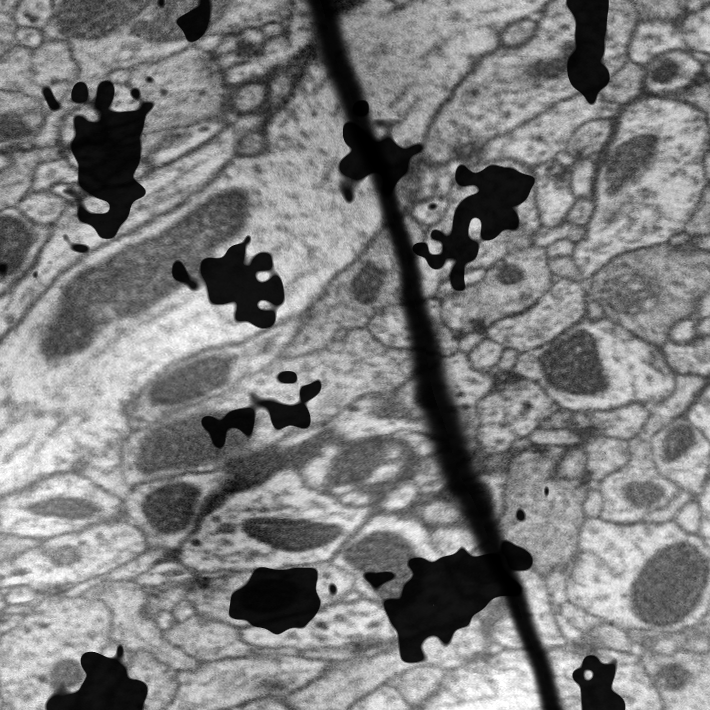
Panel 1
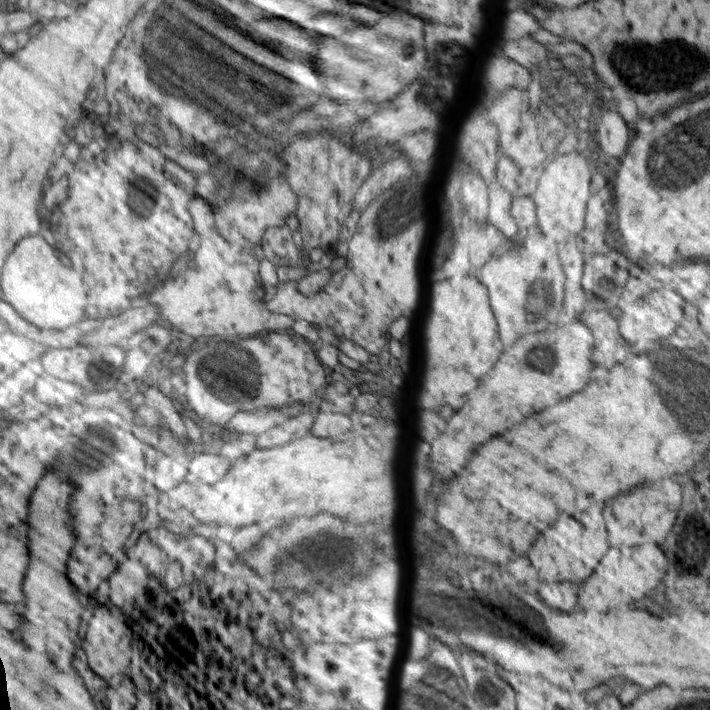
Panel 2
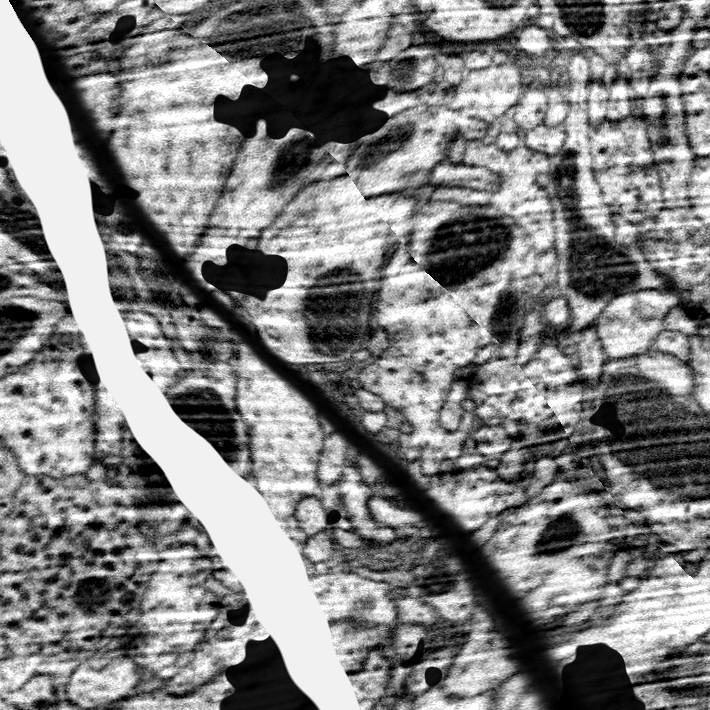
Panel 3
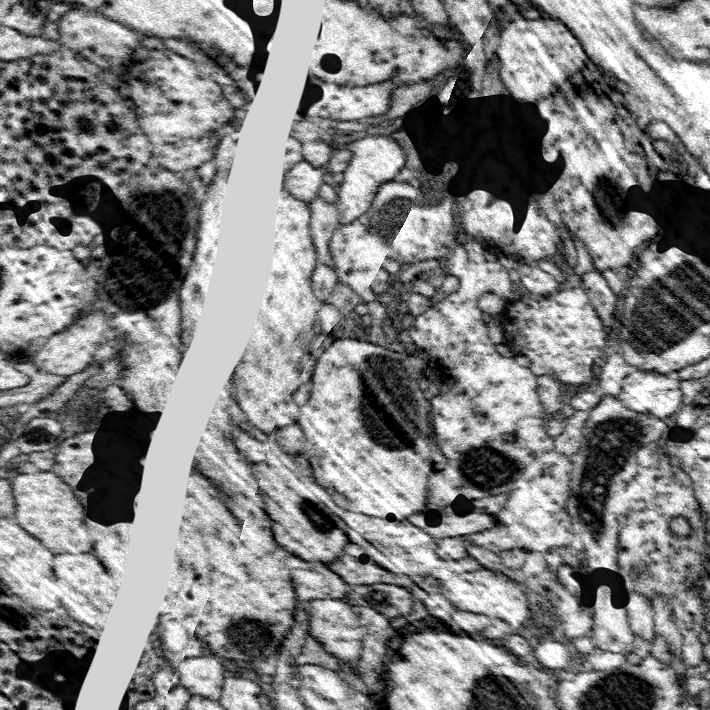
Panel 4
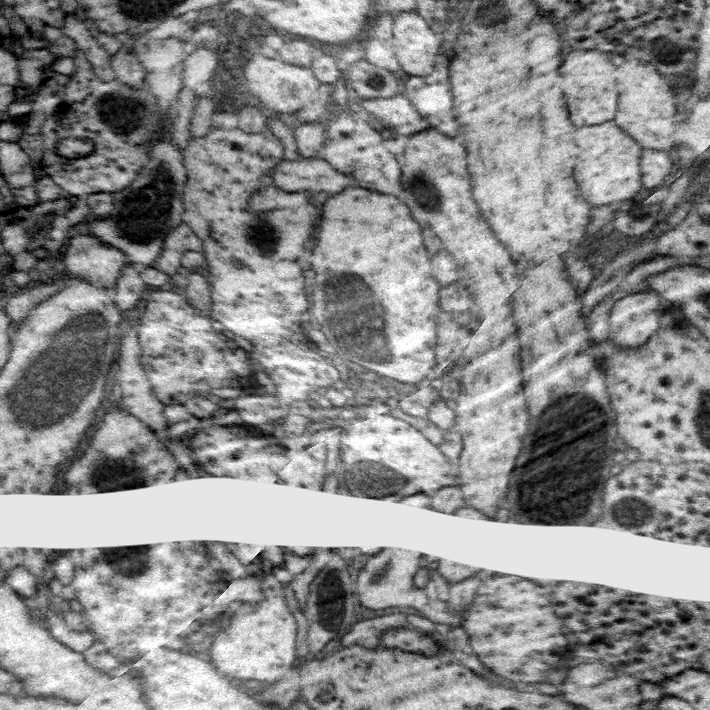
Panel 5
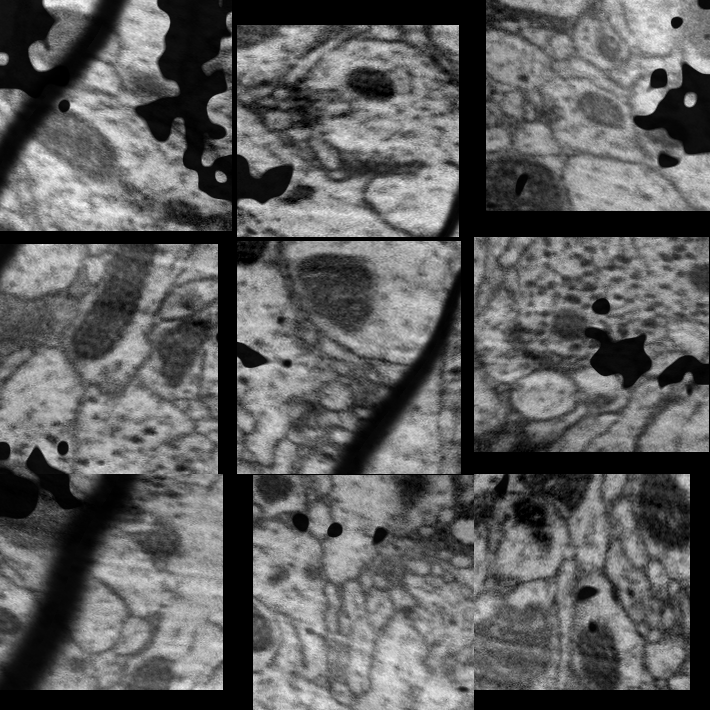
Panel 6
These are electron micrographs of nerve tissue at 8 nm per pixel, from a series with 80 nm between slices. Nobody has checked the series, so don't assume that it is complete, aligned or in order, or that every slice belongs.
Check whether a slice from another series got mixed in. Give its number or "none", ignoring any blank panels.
1

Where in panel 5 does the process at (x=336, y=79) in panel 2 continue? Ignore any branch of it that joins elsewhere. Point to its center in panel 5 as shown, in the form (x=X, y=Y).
(x=95, y=262)

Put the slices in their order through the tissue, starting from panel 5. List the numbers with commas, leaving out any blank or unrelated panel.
5, 4, 3, 2, 6

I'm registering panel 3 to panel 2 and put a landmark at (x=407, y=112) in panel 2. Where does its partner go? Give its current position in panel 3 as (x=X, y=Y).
(x=589, y=315)

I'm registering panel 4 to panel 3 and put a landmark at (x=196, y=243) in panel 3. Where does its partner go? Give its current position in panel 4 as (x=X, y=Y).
(x=227, y=494)

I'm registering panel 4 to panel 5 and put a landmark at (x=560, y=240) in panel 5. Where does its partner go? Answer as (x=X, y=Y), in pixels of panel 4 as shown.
(x=79, y=447)

